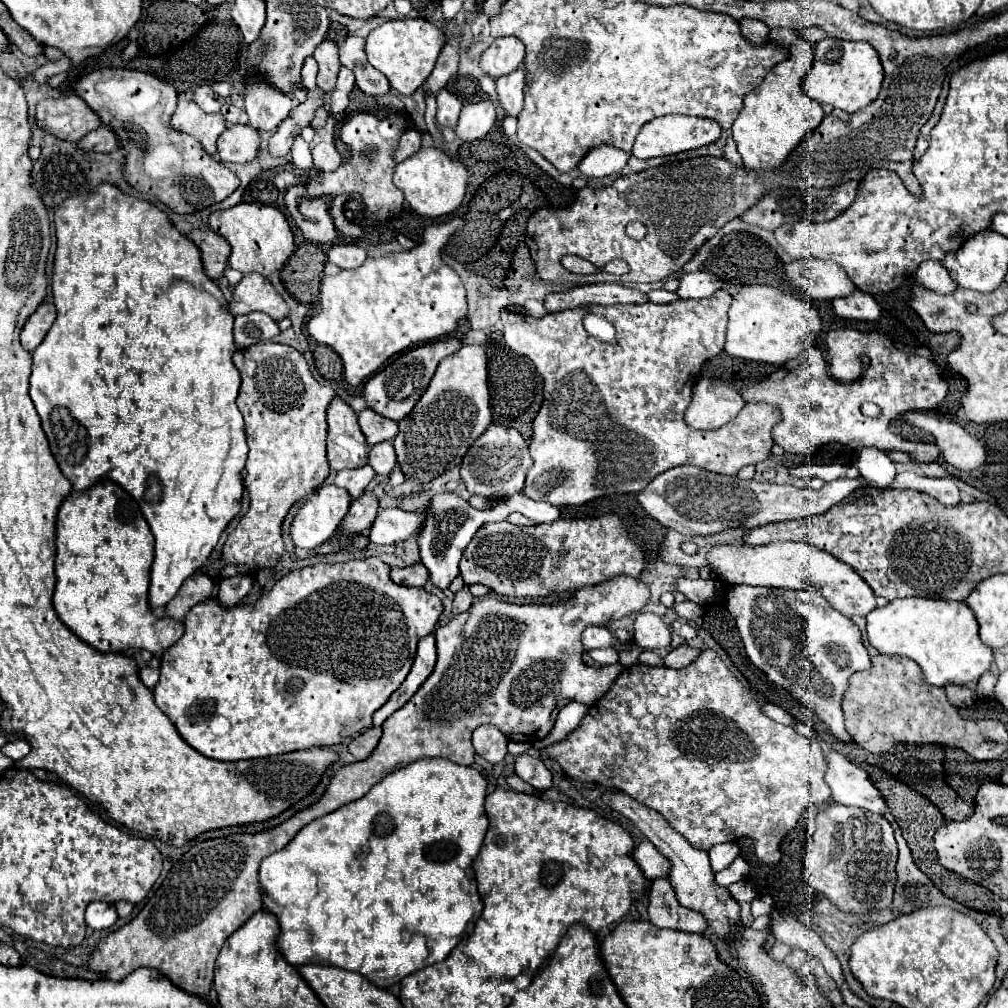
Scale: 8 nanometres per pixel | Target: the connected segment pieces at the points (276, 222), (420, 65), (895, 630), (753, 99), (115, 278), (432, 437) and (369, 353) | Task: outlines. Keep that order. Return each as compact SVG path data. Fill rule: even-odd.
M239 203L225 211L215 211L209 217L209 227L223 235L231 245L231 257L229 267L241 271L241 273L261 273L263 277L273 275L275 271L281 271L281 267L287 263L291 253L295 251L295 241L291 227L285 219L285 215L263 203Z
M425 17L393 19L385 21L383 25L379 25L369 33L365 53L369 63L389 79L393 89L397 89L401 95L411 95L431 75L445 41L447 35L443 33L443 29L433 25Z
M903 597L867 615L869 643L883 655L901 655L919 663L931 685L965 685L989 671L993 651L979 639L979 623L967 603L949 599Z
M771 29L769 39L791 47L791 57L773 67L773 71L765 75L763 83L745 95L745 105L733 123L733 139L737 143L737 151L743 157L743 165L753 171L773 171L783 167L785 159L789 159L793 153L793 147L805 139L805 133L819 127L821 119L825 117L821 105L805 95L803 89L803 77L813 63L813 45L799 37L793 29Z
M101 183L91 195L69 197L55 211L55 231L57 231L57 251L51 273L53 305L57 309L57 319L49 329L43 343L33 351L33 373L29 395L41 417L43 431L49 439L51 453L57 459L63 475L71 481L73 489L83 491L91 487L97 479L111 479L119 483L133 499L139 503L153 535L155 535L155 561L151 567L149 585L149 605L153 609L165 607L183 581L191 577L207 561L209 553L217 545L227 523L241 511L243 479L241 469L247 459L247 443L243 429L243 415L237 409L237 393L241 387L241 375L233 363L233 315L227 309L227 299L221 289L205 275L201 263L199 247L173 227L167 213L149 201L125 195L113 183Z
M465 345L457 353L445 357L439 363L427 391L421 395L413 411L399 421L399 433L393 439L397 463L407 479L417 479L417 483L429 483L437 475L461 465L461 459L469 447L485 433L491 425L491 405L489 405L489 387L487 387L487 357L481 345Z
M465 213L453 215L449 221L431 225L423 233L421 245L417 245L411 251L401 253L389 253L385 257L367 259L357 269L341 271L335 277L323 277L321 279L321 313L311 317L307 323L309 335L317 343L329 345L333 351L339 353L343 367L345 367L345 379L349 385L357 387L369 375L377 373L377 369L395 353L407 349L413 343L423 343L437 339L445 333L451 333L457 327L457 321L467 315L467 291L457 271L453 271L443 259L441 250L447 244L449 238L459 227L465 223Z

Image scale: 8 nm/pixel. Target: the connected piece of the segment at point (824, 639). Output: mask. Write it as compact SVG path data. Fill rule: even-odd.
M735 585L727 593L727 607L735 617L751 663L761 669L771 683L783 687L805 707L811 707L837 739L851 743L853 739L843 725L841 703L849 677L857 671L867 671L871 665L859 627L849 617L835 611L815 589L791 591Z

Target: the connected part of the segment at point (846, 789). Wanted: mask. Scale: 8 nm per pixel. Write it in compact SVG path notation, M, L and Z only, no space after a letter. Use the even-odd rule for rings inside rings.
M835 749L825 753L825 761L827 761L825 781L831 787L835 803L861 807L871 813L887 811L887 803L881 799L879 791L869 781L869 773L861 765L845 759Z

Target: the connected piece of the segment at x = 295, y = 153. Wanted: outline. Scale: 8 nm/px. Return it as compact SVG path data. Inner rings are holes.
M297 136L294 140L291 148L291 162L302 170L314 168L311 149L301 136Z

